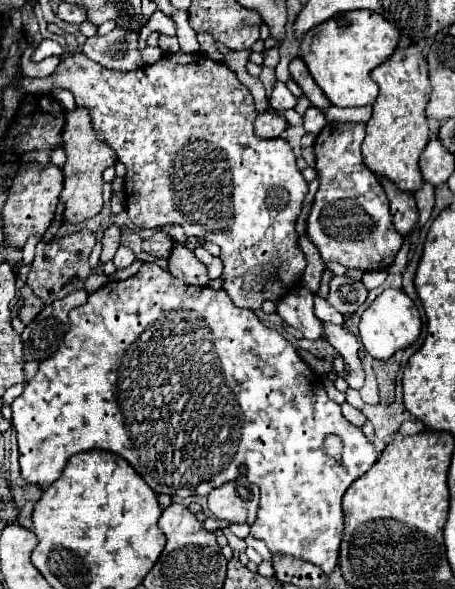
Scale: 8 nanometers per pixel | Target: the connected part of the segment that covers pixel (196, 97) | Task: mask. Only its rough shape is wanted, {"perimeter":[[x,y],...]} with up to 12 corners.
{"perimeter":[[84,53],[68,89],[126,167],[136,227],[228,247],[234,305],[280,303],[308,183],[224,65]]}

